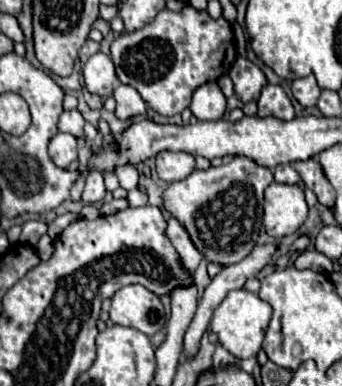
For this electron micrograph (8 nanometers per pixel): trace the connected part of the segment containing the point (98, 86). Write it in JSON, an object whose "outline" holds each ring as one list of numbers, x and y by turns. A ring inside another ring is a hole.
{"outline":[[102,52,90,56,90,60,86,62,82,74,84,74,86,88,92,94,98,94,98,96,110,96,114,92,116,84,118,84,112,58,102,54]]}

